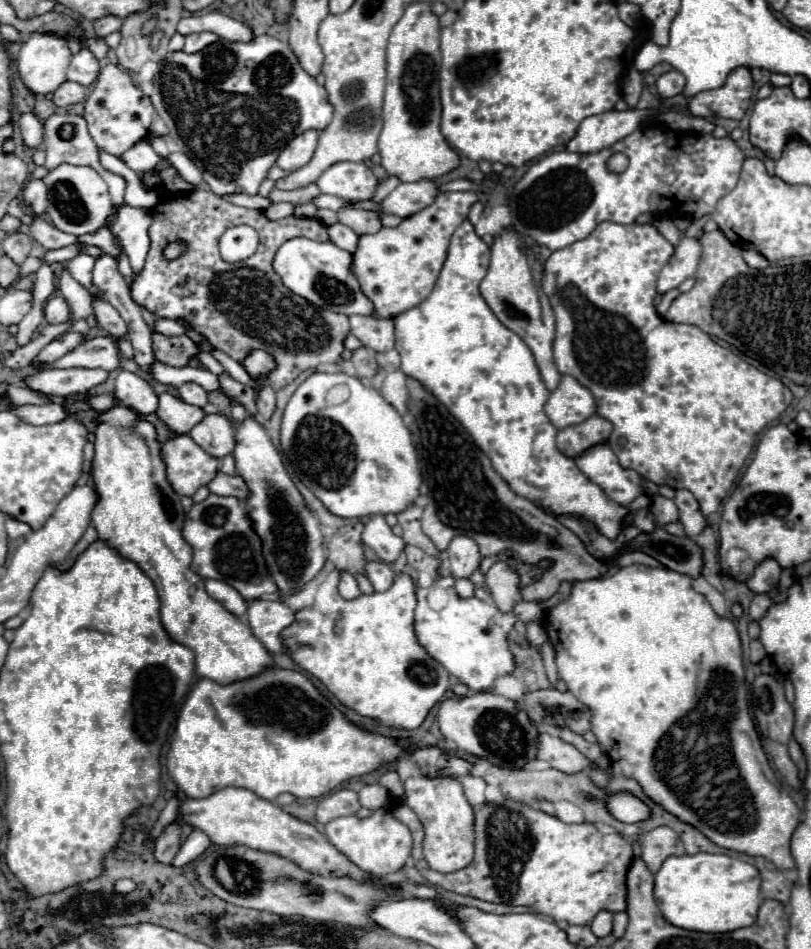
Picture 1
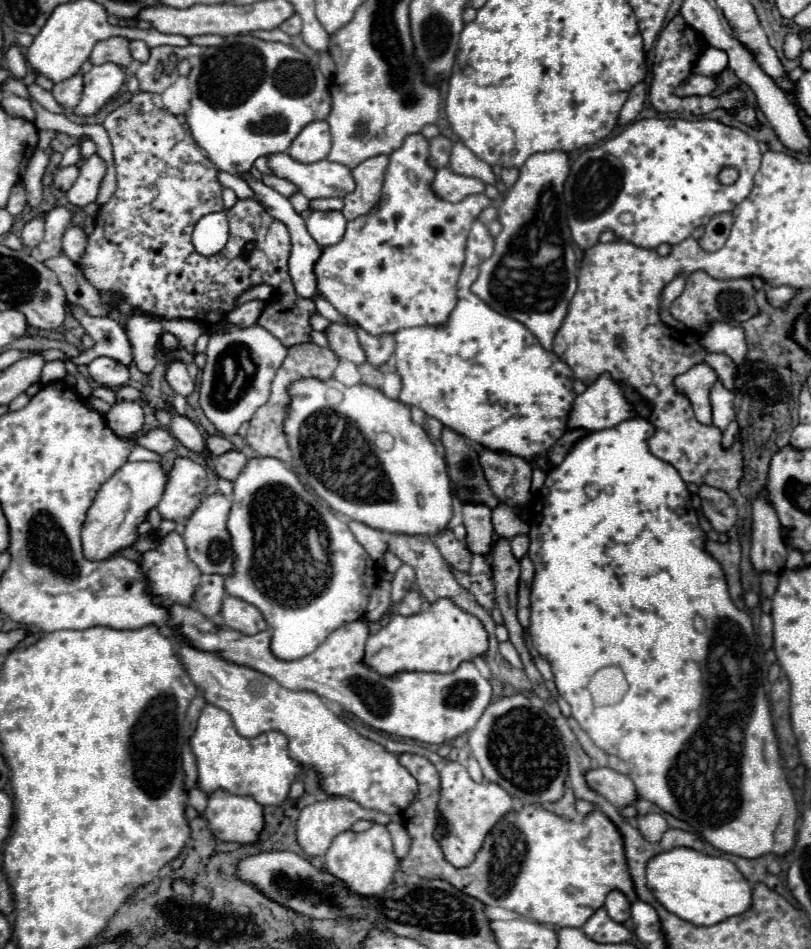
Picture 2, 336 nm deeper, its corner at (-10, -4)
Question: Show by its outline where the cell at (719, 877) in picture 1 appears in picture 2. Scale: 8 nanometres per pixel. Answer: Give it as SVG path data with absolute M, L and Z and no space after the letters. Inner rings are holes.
M672 848L656 854L646 868L648 888L656 900L672 914L694 926L714 926L730 916L738 916L752 906L752 886L740 870L726 858L708 856L692 848Z

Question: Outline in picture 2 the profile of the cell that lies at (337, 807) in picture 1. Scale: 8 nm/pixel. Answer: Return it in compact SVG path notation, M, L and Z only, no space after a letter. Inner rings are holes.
M332 796L332 798L324 800L324 802L314 802L314 804L306 806L306 808L302 808L302 812L298 816L298 822L296 822L298 844L302 846L302 850L308 856L322 856L328 850L332 838L338 836L344 830L350 830L356 820L372 820L376 824L390 824L392 822L392 818L388 814L384 814L384 812L366 810L358 802L354 802L354 800L346 798L346 796Z

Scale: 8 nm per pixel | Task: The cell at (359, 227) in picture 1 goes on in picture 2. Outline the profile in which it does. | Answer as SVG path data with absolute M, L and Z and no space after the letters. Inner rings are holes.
M374 156L364 160L352 170L356 180L356 192L344 196L342 214L346 220L366 216L372 208L376 208L382 196L386 168L388 168L388 156Z

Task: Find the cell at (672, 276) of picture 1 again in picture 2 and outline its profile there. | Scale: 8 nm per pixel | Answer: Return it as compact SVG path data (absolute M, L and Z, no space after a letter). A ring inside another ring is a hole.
M720 214L720 216L714 216L708 224L706 224L706 232L704 236L698 240L700 248L704 252L716 252L724 246L726 238L728 238L728 232L732 228L732 214Z

